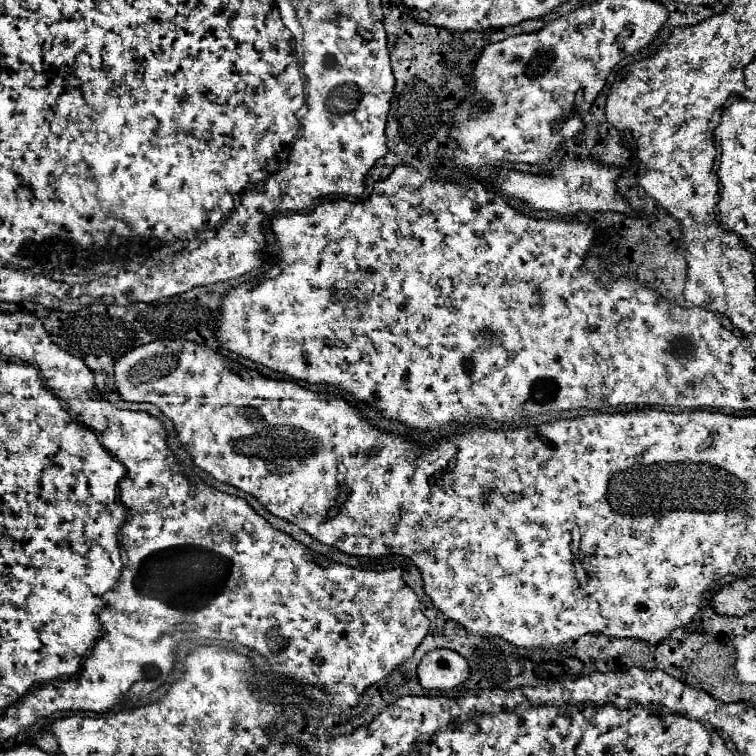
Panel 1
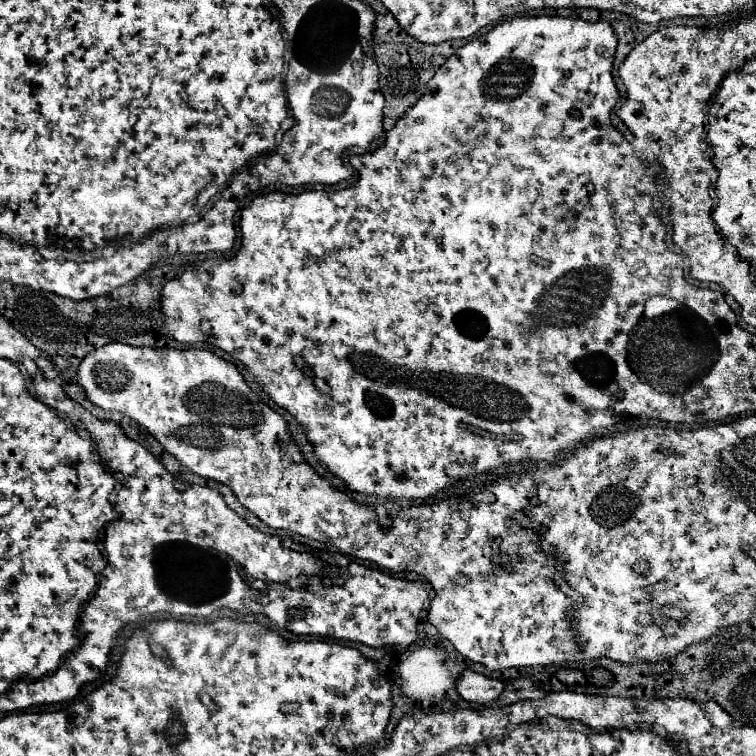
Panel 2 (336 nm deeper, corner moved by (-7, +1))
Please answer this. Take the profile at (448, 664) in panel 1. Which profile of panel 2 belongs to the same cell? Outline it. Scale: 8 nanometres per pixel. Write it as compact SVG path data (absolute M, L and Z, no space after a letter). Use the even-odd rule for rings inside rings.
M464 671L456 683L456 689L462 695L462 699L484 705L500 697L504 683L498 679L490 679L480 673L474 673L474 671Z

